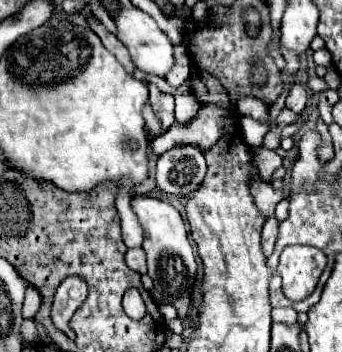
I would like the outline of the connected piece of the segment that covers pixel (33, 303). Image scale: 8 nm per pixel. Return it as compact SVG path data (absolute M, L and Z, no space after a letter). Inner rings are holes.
M29 285L27 295L25 295L25 305L23 305L23 317L25 319L33 317L39 311L39 307L41 307L41 295L39 295L39 291L35 287Z

